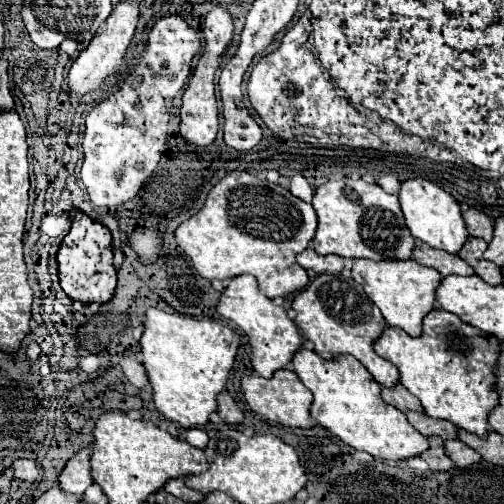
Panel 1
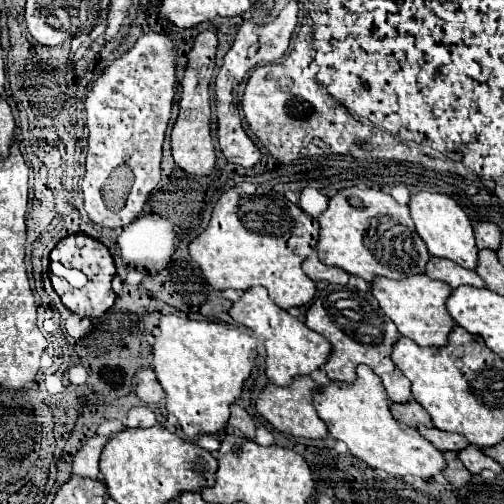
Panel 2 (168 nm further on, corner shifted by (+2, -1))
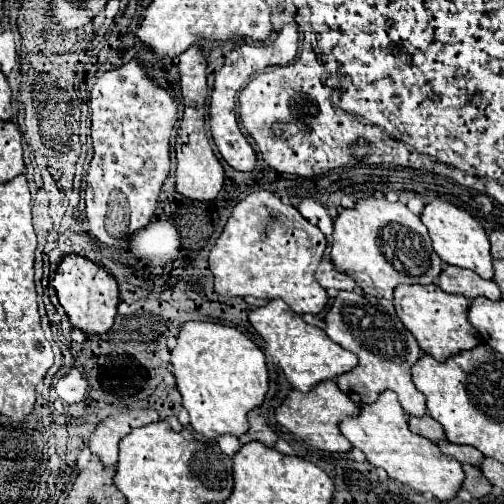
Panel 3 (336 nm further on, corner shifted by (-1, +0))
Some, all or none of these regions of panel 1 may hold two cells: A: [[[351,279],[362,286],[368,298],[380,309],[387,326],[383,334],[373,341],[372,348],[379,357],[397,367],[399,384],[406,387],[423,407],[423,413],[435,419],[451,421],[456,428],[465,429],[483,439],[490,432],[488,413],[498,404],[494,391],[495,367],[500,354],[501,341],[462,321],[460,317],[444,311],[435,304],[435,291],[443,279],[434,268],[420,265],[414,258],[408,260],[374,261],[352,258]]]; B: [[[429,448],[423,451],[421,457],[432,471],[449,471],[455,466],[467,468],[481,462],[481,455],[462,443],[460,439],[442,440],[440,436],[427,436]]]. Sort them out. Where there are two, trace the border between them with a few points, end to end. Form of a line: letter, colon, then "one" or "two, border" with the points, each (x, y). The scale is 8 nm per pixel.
A: two, border (436, 307), (422, 319), (421, 331), (418, 336), (412, 336), (397, 326), (387, 326)
B: two, border (444, 440), (442, 444), (444, 453), (455, 465)

